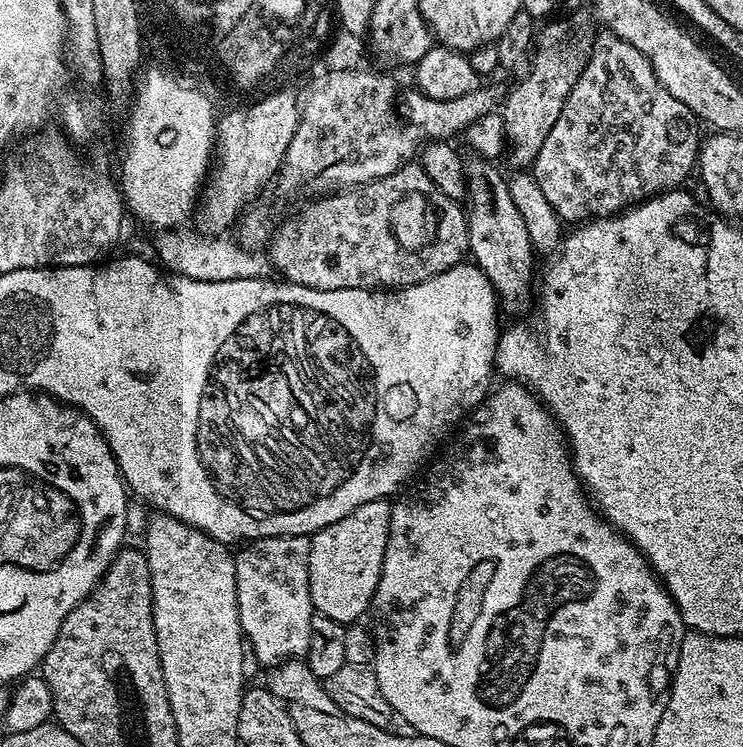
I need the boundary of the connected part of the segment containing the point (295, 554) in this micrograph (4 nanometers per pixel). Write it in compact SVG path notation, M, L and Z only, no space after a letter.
M264 536L261 540L245 543L239 549L241 552L235 553L236 593L240 628L244 631L247 647L255 662L260 666L275 666L285 660L306 657L308 669L323 682L330 678L330 674L342 670L342 666L346 664L346 627L334 618L314 615L310 598L311 545L311 539L307 536Z

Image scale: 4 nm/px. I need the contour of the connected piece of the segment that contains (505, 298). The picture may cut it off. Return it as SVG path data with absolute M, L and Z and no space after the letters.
M472 158L464 165L465 182L467 184L466 215L468 218L468 250L477 268L480 268L496 291L499 307L504 308L512 318L524 318L534 308L534 276L532 280L532 256L534 249L530 242L530 234L526 230L526 222L522 222L522 214L518 214L518 206L514 206L514 198L510 198L508 181L496 169L495 163L483 158Z

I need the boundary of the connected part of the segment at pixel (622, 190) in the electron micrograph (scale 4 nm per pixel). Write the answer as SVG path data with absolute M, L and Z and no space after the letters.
M600 30L586 66L578 82L574 82L558 122L550 126L550 134L546 134L546 142L542 142L530 171L561 221L569 220L569 225L576 226L601 216L615 216L633 204L679 189L691 172L693 175L702 143L699 127L697 116L658 80L651 60L634 50L630 42L618 38L618 34Z

